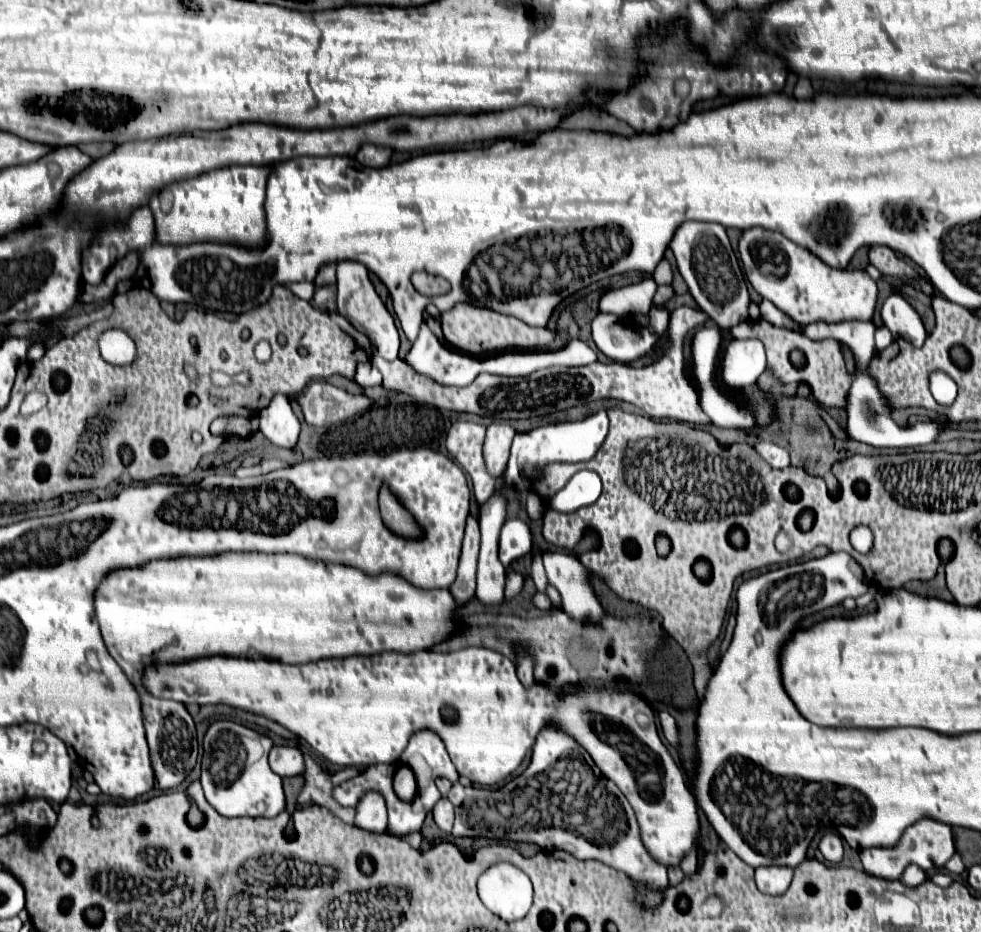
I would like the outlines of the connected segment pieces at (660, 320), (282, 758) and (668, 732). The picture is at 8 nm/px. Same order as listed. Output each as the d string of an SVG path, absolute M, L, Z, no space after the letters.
M652 305L648 315L650 315L650 327L656 333L664 333L666 331L666 325L668 325L668 317L670 317L668 311L664 307Z
M274 745L270 751L270 767L274 773L278 773L280 777L292 777L298 773L304 773L304 761L302 761L302 753L296 747L288 747L288 745Z
M660 712L658 714L660 726L663 734L668 742L678 751L679 750L679 736L675 719L669 712Z

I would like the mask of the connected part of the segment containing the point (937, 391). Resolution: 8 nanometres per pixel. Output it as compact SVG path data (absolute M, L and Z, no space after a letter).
M934 371L929 376L930 391L940 405L952 405L958 394L954 380L942 371Z

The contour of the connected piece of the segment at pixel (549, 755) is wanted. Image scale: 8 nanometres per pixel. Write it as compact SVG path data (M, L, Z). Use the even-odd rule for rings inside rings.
M548 727L536 739L532 761L524 771L524 777L536 779L536 775L554 765L562 755L574 755L574 753L580 753L578 743L574 743L568 735L562 735L562 731Z

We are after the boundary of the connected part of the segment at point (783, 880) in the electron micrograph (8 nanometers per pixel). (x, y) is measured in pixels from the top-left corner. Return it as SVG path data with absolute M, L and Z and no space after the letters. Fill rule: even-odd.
M758 867L756 887L766 895L782 895L792 883L792 869L788 867Z

